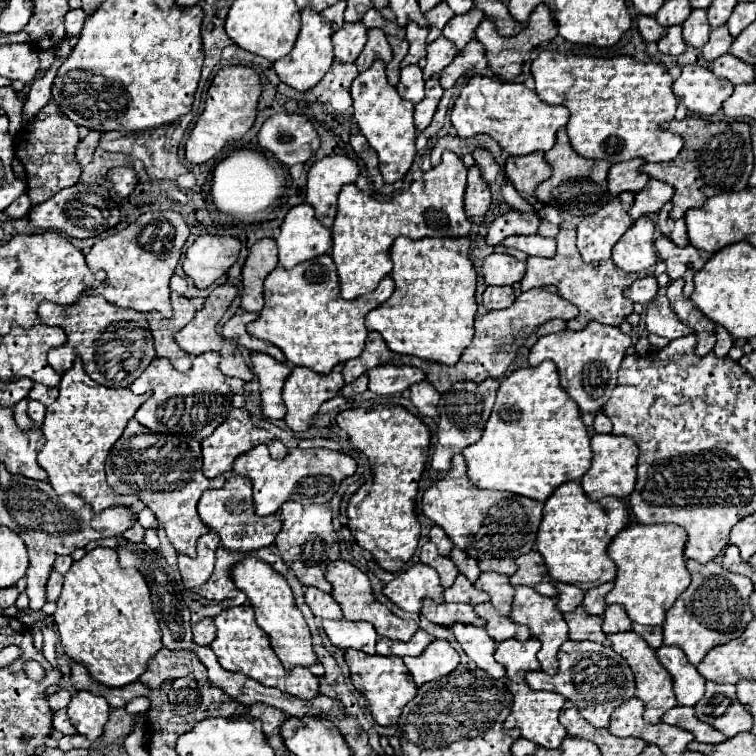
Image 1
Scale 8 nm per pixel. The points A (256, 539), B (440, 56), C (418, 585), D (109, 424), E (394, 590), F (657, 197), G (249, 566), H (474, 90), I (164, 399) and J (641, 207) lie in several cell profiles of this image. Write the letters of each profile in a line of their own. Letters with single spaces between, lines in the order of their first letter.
A
B
C E
D
F J
G
H
I

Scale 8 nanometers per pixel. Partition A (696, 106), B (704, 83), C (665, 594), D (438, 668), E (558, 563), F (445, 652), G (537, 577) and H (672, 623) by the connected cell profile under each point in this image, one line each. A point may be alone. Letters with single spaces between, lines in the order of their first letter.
A B
C
D F
E
G
H

